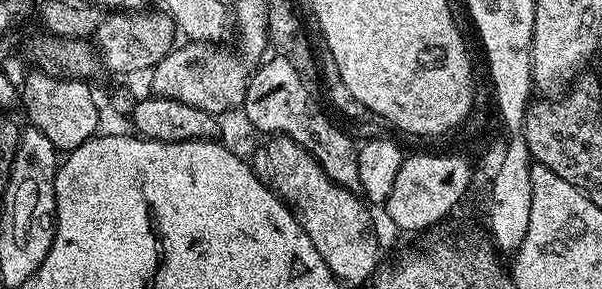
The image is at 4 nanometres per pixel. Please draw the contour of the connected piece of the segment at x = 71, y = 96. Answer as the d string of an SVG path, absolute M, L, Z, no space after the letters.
M39 69L28 72L19 87L19 101L27 111L28 122L32 126L38 127L44 136L51 141L53 147L59 151L73 150L96 134L98 109L95 107L92 95L93 92L90 84L84 80L64 79L61 76L51 75Z

